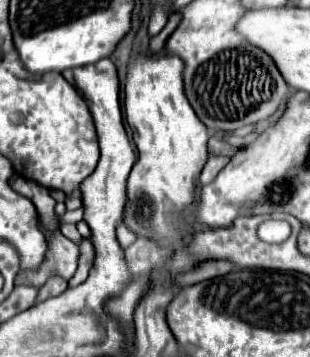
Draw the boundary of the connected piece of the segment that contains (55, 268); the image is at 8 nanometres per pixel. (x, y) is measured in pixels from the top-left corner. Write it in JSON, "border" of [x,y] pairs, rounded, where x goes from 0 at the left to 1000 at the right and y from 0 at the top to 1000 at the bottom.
{"border":[[[174,655],[155,661],[155,717],[148,717],[148,739],[135,745],[135,756],[123,756],[123,768],[90,768],[90,796],[123,796],[135,801],[148,790],[148,779],[161,779],[168,768],[194,768],[200,779],[213,779],[213,768],[239,768],[252,723],[258,723],[258,695],[226,678],[219,667],[206,667],[200,655]]]}

